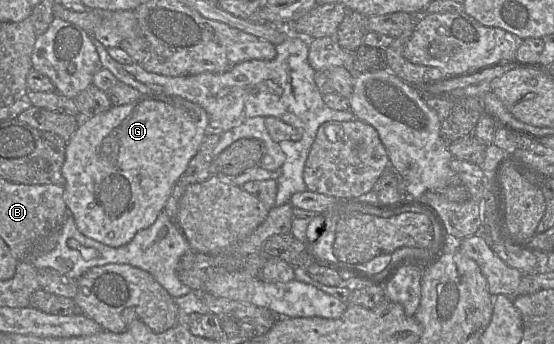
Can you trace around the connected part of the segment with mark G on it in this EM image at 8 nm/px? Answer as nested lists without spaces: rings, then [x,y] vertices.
[[[142,96],[130,104],[112,106],[109,110],[93,117],[82,118],[76,131],[67,142],[65,160],[61,170],[62,176],[65,178],[64,201],[68,208],[68,215],[73,216],[78,230],[86,237],[110,247],[118,248],[128,244],[140,230],[150,227],[156,221],[174,186],[186,171],[191,159],[197,154],[208,132],[209,117],[207,112],[200,105],[178,96]]]

